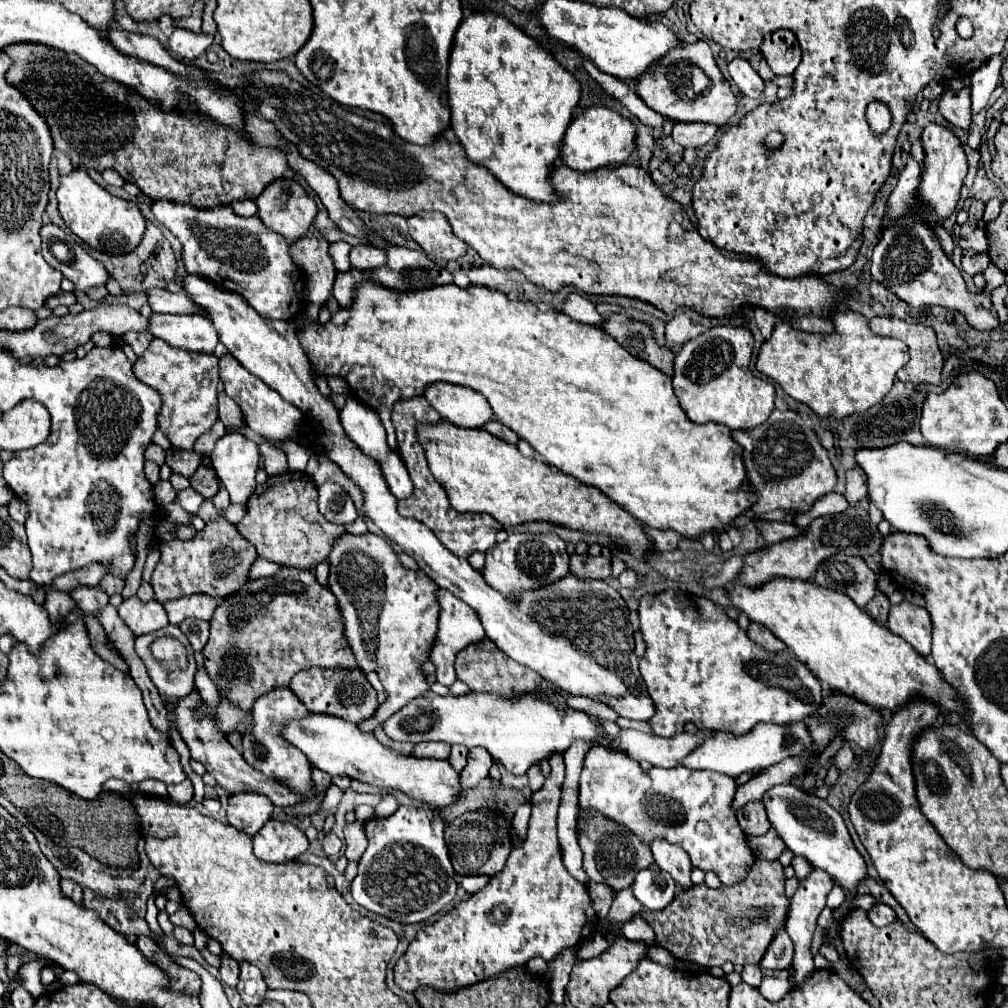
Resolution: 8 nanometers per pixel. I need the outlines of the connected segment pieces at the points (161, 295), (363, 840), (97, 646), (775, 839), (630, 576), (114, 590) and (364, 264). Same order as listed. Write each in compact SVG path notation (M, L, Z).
M149 288L147 290L149 306L153 312L167 312L167 314L203 314L199 306L187 298L185 292L171 292L165 288Z
M351 822L345 824L345 856L347 860L359 860L363 850L367 848L367 836L363 832L363 824Z
M84 614L84 617L87 632L89 632L89 636L91 636L91 646L93 646L93 650L95 650L97 654L101 654L105 660L109 660L117 670L129 674L127 664L125 664L125 662L123 662L123 660L107 646L107 634L105 634L105 630L99 626L99 620L97 620L95 616L87 614Z
M773 828L763 836L751 836L749 844L751 844L751 848L759 860L775 860L787 848Z
M633 570L621 572L617 580L619 580L619 584L621 584L621 586L625 586L625 588L629 588L629 590L639 588L639 580L637 580L637 576L635 576L635 572L633 572Z
M105 574L103 580L101 580L101 588L105 588L109 596L121 594L121 590L123 590L123 578L113 578L113 574Z
M357 244L357 246L353 246L349 258L351 258L351 266L359 268L359 270L379 268L387 260L383 250L379 250L377 246L369 246L369 244Z

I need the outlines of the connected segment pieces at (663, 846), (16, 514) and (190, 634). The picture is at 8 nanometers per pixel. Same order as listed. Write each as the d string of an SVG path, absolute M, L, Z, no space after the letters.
M655 838L655 842L651 842L651 850L653 850L653 858L659 864L659 868L669 872L681 888L693 886L693 882L689 878L689 874L691 874L689 854L681 846L663 842L663 838Z
M13 498L13 500L7 504L7 508L9 508L9 514L11 514L13 520L17 520L19 524L25 522L25 518L27 518L27 506L25 506L23 500Z
M187 618L183 624L179 624L179 628L187 636L187 640L195 652L201 652L205 648L207 638L209 638L209 622L197 620L197 618Z

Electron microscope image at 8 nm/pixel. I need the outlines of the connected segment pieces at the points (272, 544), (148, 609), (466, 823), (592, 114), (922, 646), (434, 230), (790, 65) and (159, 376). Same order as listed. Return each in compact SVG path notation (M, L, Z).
M285 472L281 476L271 476L247 502L247 514L239 524L241 536L247 538L259 556L295 568L315 568L319 562L327 560L331 544L345 530L343 526L331 524L317 510L317 488L305 472Z
M137 596L127 598L117 608L121 620L129 626L135 636L157 632L169 624L167 614L159 602L141 602Z
M473 810L465 812L459 818L455 818L445 828L445 842L449 846L449 858L457 874L483 874L483 876L495 876L503 870L505 860L511 852L511 842L507 836L507 824L501 816L491 814L489 810Z
M593 106L577 114L567 128L561 160L565 166L581 172L591 172L609 164L621 164L635 150L635 136L635 126L629 118L623 118L619 112L613 112L609 108Z
M911 602L891 606L887 626L893 634L907 640L919 654L931 654L931 618L925 608Z
M419 212L417 216L411 216L409 234L425 254L443 262L465 256L469 248L461 238L455 238L451 224L439 212Z
M777 30L767 34L759 50L777 76L793 74L797 64L801 62L801 48L791 30Z
M154 338L149 348L133 364L135 376L161 394L163 406L159 410L159 430L175 448L193 450L195 440L207 432L217 416L217 384L219 358L215 354L195 354L173 348L165 341Z

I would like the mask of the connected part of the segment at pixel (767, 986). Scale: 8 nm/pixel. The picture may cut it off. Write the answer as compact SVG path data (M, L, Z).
M763 978L759 992L761 996L765 996L771 1002L779 1002L779 998L783 998L787 994L787 990L791 990L789 980L779 980L779 978Z

